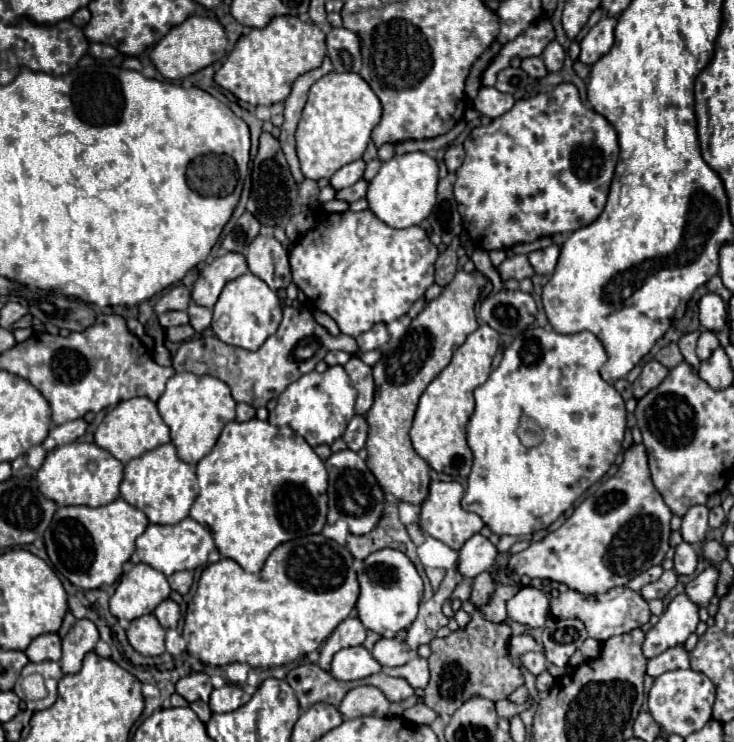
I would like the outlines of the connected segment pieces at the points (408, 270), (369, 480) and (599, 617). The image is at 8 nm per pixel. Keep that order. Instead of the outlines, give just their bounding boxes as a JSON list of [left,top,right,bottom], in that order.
[[290,209,438,337],[326,449,384,535],[548,587,650,643]]

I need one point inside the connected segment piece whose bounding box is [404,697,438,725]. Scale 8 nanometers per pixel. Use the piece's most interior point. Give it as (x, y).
(422, 714)

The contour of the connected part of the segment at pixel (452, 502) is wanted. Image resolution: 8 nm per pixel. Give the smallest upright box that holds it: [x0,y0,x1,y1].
[420,481,484,551]

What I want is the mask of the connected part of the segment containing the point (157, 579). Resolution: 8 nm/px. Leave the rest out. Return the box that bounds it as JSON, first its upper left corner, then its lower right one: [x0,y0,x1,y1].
[110,563,170,619]

